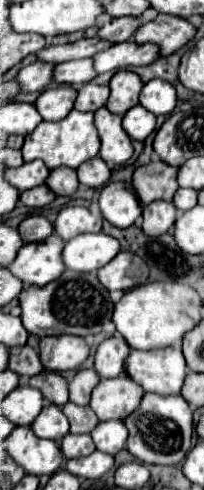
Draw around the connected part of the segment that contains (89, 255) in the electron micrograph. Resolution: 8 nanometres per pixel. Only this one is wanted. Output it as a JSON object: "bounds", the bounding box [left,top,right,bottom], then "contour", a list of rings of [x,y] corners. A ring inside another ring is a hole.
{"bounds":[64,232,120,272],"contour":[[[98,232],[98,234],[80,234],[74,240],[68,240],[64,246],[64,264],[76,272],[92,272],[108,264],[120,252],[116,238]]]}

